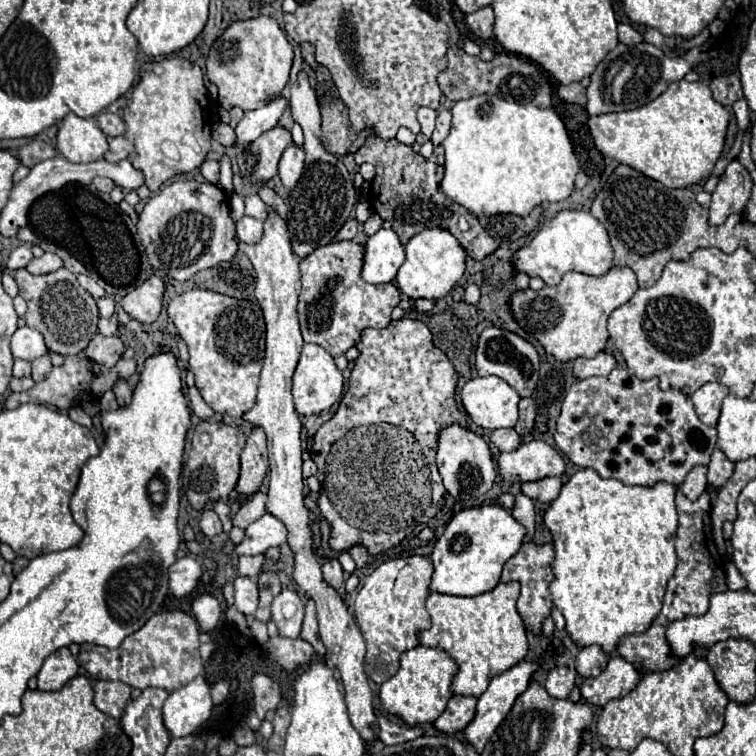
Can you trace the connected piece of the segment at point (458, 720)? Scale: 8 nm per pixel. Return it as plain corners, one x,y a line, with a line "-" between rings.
452,696
446,710
432,722
434,728
446,734
462,732
476,714
476,702
474,696

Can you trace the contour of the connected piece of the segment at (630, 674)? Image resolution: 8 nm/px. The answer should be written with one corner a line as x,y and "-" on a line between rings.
616,656
610,658
606,670
598,678
586,678
580,692
586,702
602,708
614,698
624,698
640,682
640,678
642,674
634,664

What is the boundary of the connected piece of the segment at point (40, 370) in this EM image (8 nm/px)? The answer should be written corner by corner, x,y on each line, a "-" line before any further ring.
44,354
44,356
36,358
36,360
32,362
32,378
34,378
34,382
44,380
44,378
48,376
48,372
50,372
50,370
52,370
50,354

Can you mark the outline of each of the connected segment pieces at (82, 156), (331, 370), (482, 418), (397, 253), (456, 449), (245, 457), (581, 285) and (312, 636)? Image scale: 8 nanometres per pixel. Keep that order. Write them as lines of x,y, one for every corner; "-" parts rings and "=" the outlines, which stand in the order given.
68,112
58,128
56,148
66,160
82,164
100,160
108,150
108,140
96,122
=
304,344
300,362
292,378
292,396
294,396
296,412
300,416
310,416
330,410
334,404
342,400
342,390
344,390
344,380
342,380
342,372
334,364
334,358
318,344
=
496,376
472,378
460,392
462,406
474,424
496,430
514,428
518,422
518,392
=
380,228
368,236
362,258
362,280
368,284
386,284
396,278
400,264
404,262
404,246
394,230
=
456,424
444,428
444,432
440,432
440,446
438,446
438,454
436,454
436,464
438,470
442,474
444,486
446,490
460,502
470,504
484,496
496,478
496,470
494,470
494,460
490,454
488,444
476,436
474,432
470,432
468,428
460,428
=
258,426
246,440
246,448
240,454
240,478
236,482
236,492
240,496
252,496
260,490
264,476
268,472
268,450
266,434
=
614,266
604,276
568,272
558,286
516,290
510,298
510,312
520,328
532,334
542,344
546,354
554,356
556,360
570,362
576,358
594,358
606,346
606,320
610,312
626,304
636,290
636,274
630,268
=
308,602
306,604
306,616
304,616
304,624
302,624
302,632
300,632
300,638
310,642
314,646
314,650
324,656
324,644
318,636
318,622
316,622
316,604
314,602

